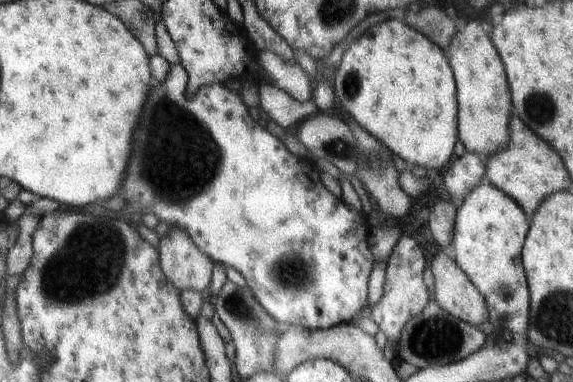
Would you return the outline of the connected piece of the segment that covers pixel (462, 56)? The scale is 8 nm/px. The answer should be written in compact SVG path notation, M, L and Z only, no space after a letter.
M472 21L463 31L457 30L448 57L458 82L459 140L467 152L485 160L509 144L509 123L514 111L504 64L483 27Z

